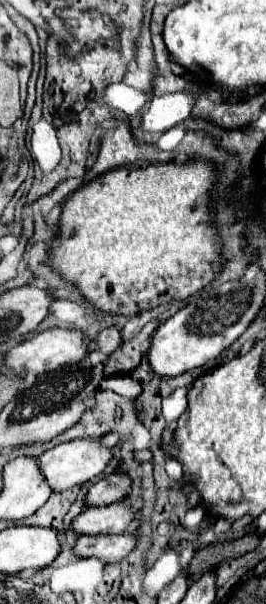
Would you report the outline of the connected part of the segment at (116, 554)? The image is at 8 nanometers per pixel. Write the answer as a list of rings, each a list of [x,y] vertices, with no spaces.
[[[99,534],[79,536],[73,554],[79,558],[97,558],[105,564],[115,564],[125,558],[135,546],[135,534]]]

